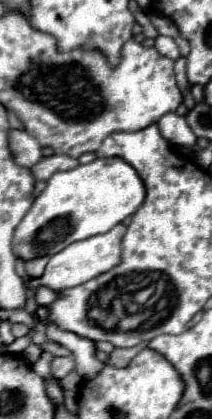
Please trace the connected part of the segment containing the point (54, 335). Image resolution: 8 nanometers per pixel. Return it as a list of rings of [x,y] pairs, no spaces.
[[[40,307],[38,309],[38,319],[46,325],[46,337],[54,343],[64,345],[76,359],[76,373],[84,379],[92,379],[96,373],[100,373],[100,369],[104,367],[104,363],[100,363],[96,359],[96,349],[94,349],[94,341],[78,337],[74,333],[68,333],[60,327],[56,327],[54,323],[48,321],[48,309]]]

